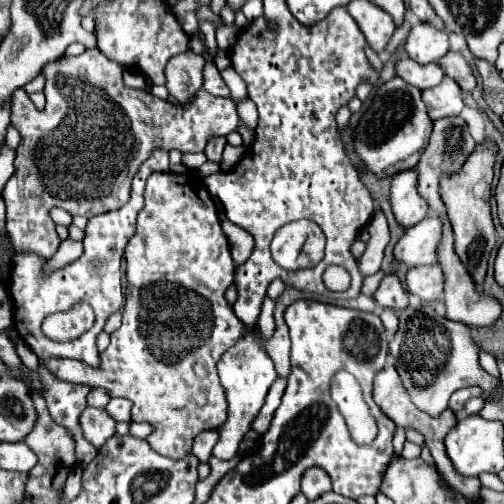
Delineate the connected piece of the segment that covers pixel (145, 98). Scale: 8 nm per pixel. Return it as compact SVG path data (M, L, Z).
M87 49L79 57L61 57L43 67L47 79L47 105L43 111L37 111L35 105L19 107L13 101L11 125L21 133L21 145L17 147L15 173L3 189L3 199L7 207L7 235L15 253L35 253L43 259L51 259L59 247L55 223L47 213L51 207L57 205L67 213L83 217L107 213L107 209L119 209L129 201L133 175L155 149L177 149L181 153L203 151L209 137L225 137L239 125L235 103L229 97L215 97L201 89L193 101L171 105L149 91L125 87L121 71L121 65L109 61L99 49Z

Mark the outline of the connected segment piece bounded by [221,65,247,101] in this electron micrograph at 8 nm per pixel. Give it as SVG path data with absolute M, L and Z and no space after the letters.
M229 65L227 69L221 71L221 77L225 79L227 87L231 89L231 97L233 101L241 101L247 97L247 87L245 87L245 81L235 73L235 69Z

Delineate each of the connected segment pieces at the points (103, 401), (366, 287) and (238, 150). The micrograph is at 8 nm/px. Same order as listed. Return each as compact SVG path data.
M91 389L89 397L87 397L87 405L89 407L97 407L103 409L109 403L109 395L105 393L105 389Z
M377 271L375 275L365 277L365 281L363 281L363 295L373 297L373 293L377 291L377 287L379 287L379 283L381 283L383 277L385 277L385 271Z
M227 143L222 154L220 169L223 169L223 171L233 169L245 153L247 153L247 149L245 149L245 147L233 147L233 145L229 145L229 143Z

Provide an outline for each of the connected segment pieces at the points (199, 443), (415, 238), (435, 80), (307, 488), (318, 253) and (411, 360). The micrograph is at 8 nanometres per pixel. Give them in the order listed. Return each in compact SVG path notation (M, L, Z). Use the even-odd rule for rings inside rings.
M217 430L203 431L199 433L199 437L195 439L193 443L193 455L201 461L201 463L207 463L209 455L212 455L215 443L218 442L219 434Z
M427 217L421 223L409 227L403 239L395 247L397 261L417 267L437 263L437 249L443 235L443 223L439 217Z
M404 56L397 63L397 75L401 79L405 79L407 83L411 83L411 85L415 85L415 87L419 87L423 91L423 89L437 87L443 81L445 71L441 69L439 63L419 65L417 61L411 61L407 56Z
M311 467L301 479L301 491L309 501L315 501L317 497L321 497L321 493L331 491L331 479L323 469Z
M313 221L283 225L270 244L273 260L287 271L314 267L323 259L323 249L323 231Z
M429 305L403 309L399 313L399 321L399 331L389 343L389 353L395 357L397 373L415 407L437 417L447 409L451 393L459 389L459 377L463 387L479 385L485 401L491 400L501 381L479 367L479 345L475 343L469 325L449 321L447 317L437 315Z

